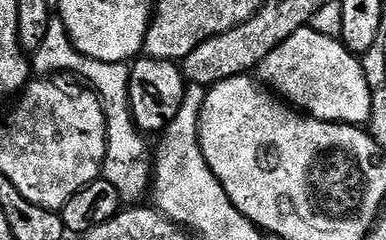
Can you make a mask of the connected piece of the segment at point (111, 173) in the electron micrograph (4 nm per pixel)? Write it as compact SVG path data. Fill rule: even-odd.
M51 31L48 39L44 39L40 50L41 56L51 56L50 65L54 69L63 69L66 73L79 73L90 80L91 87L98 92L97 100L102 106L102 112L106 115L106 162L102 164L104 180L116 187L123 202L141 202L138 200L145 193L147 196L152 185L152 149L146 146L147 138L135 125L134 117L130 113L130 65L97 61L85 57L73 47L62 49L62 41L64 42L64 37L61 32Z

